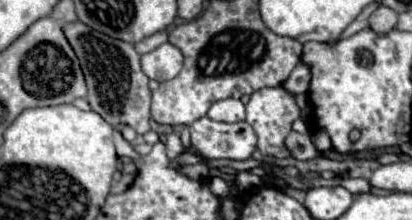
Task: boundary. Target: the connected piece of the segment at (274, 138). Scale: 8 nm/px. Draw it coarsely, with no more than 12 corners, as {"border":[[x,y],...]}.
{"border":[[277,88],[247,102],[265,158],[289,158],[285,138],[301,110]]}

